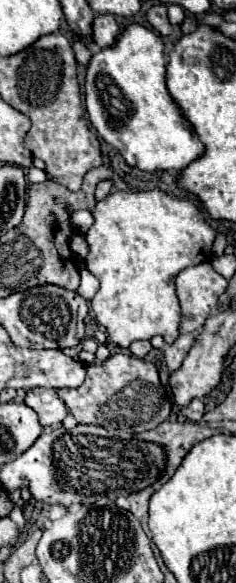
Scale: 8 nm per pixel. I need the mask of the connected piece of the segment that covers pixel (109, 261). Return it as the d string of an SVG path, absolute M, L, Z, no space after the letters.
M112 191L106 199L102 199L102 201L96 203L92 215L94 215L94 225L92 225L92 227L88 229L88 233L86 233L86 241L88 241L88 245L90 245L90 253L88 253L88 257L86 257L86 267L88 267L88 269L98 277L98 281L100 281L100 289L98 289L98 293L94 295L92 303L90 303L90 305L92 305L92 311L94 311L94 315L96 315L96 319L98 319L98 323L106 327L106 333L108 333L110 341L116 343L118 347L128 347L128 345L130 345L132 341L136 341L136 339L152 339L154 335L162 335L166 343L172 343L172 341L180 335L180 333L178 333L178 325L180 325L180 305L178 305L178 297L176 297L176 291L174 291L174 277L176 277L184 267L198 265L198 263L202 263L204 259L206 259L206 261L212 259L210 249L212 249L212 243L214 243L214 237L216 237L214 231L212 231L212 227L202 219L200 209L198 209L192 201L188 201L188 199L176 199L176 197L170 197L170 195L162 193L162 191L140 191L140 193Z

